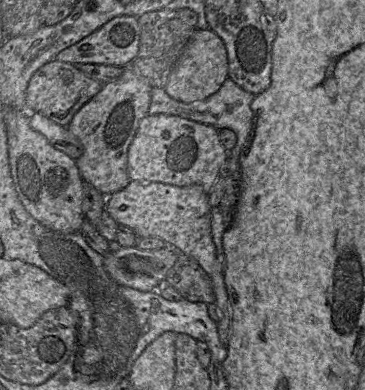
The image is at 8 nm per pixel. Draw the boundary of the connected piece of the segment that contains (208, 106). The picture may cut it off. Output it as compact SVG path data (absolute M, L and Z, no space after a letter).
M227 78L220 89L202 101L192 103L184 103L174 100L165 91L165 88L153 87L151 91L151 104L149 114L167 114L180 116L199 123L209 124L218 130L229 128L235 132L237 142L235 147L229 151L229 155L235 158L239 157L240 151L245 145L251 129L253 113L251 110L251 102L256 95L243 90L233 80Z

